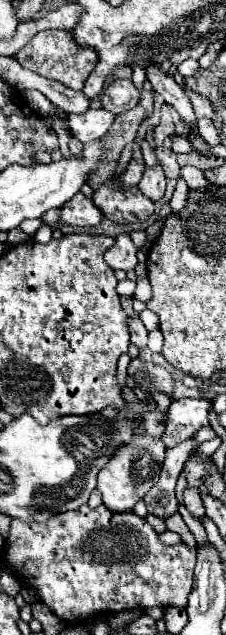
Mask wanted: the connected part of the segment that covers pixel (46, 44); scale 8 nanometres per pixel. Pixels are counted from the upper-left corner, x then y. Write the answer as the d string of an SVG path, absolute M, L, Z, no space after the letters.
M44 30L38 32L18 54L16 60L20 62L20 66L50 78L50 80L58 80L64 86L72 88L72 90L82 90L86 78L90 76L90 72L94 70L94 66L98 64L98 56L92 48L80 48L72 38L70 32L66 30Z

